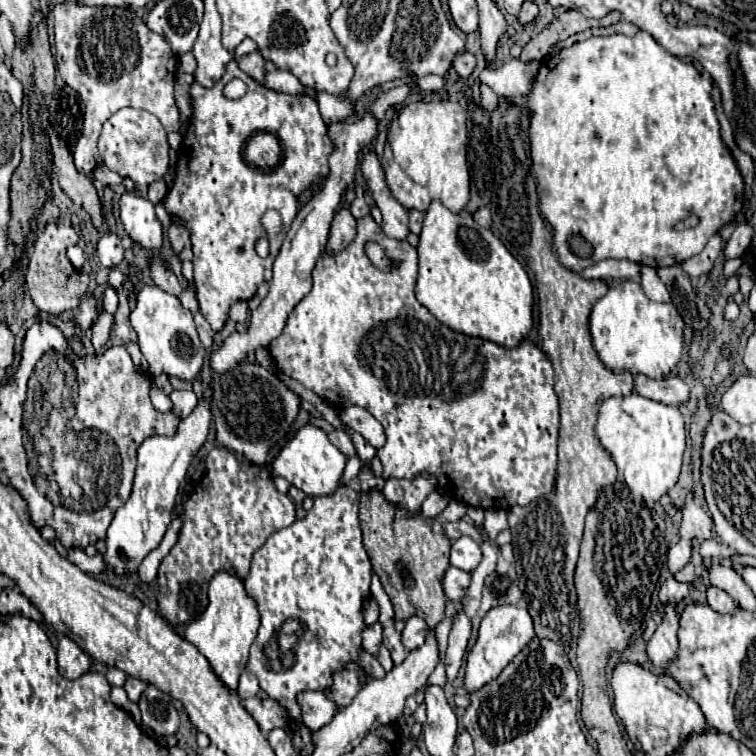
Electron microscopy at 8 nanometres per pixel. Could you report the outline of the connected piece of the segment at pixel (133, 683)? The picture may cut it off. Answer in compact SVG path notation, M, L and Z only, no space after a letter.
M127 676L127 682L125 682L123 688L125 688L129 700L131 700L131 702L137 702L139 696L143 694L143 690L147 688L147 684L145 684L143 680L137 680L137 678L133 678L133 676Z

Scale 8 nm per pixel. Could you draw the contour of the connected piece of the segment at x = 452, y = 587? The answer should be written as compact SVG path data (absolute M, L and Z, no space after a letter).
M449 566L445 576L443 576L443 592L445 592L445 596L449 600L457 600L457 598L461 598L465 594L469 582L471 582L471 574L469 572Z

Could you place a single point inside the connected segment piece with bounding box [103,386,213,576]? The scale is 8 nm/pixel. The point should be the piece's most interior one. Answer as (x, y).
(138, 526)

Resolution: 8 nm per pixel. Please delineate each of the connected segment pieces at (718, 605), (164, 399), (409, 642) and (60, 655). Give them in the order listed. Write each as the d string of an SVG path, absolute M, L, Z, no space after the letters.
M711 585L708 590L708 605L717 612L733 612L735 608L735 602L733 598L723 592L723 590Z
M153 388L153 392L151 392L151 400L153 400L153 406L155 406L159 412L173 410L173 402L171 402L171 398L169 398L163 390Z
M411 616L405 622L405 630L401 632L401 642L403 642L405 650L409 652L413 648L419 648L425 642L425 632L427 632L425 620L419 616Z
M65 636L59 640L59 646L57 646L57 668L61 676L75 680L85 672L89 672L91 656L85 654L71 638Z

